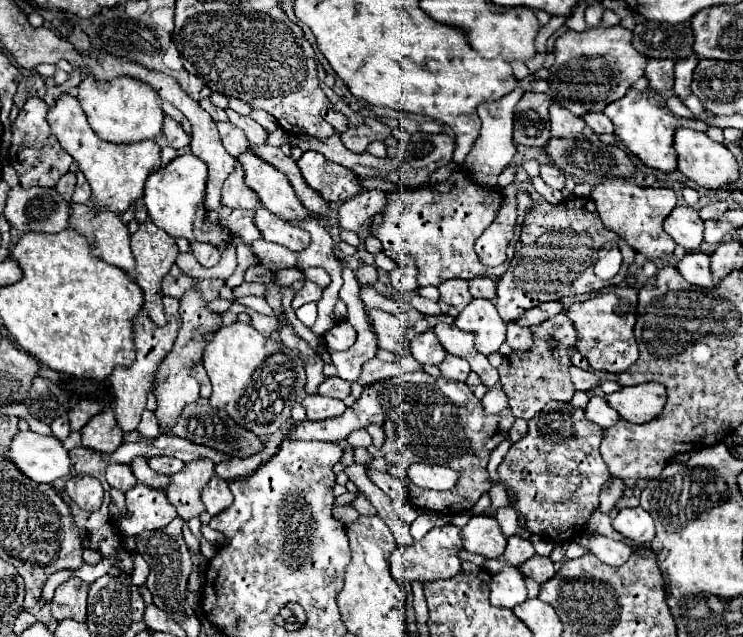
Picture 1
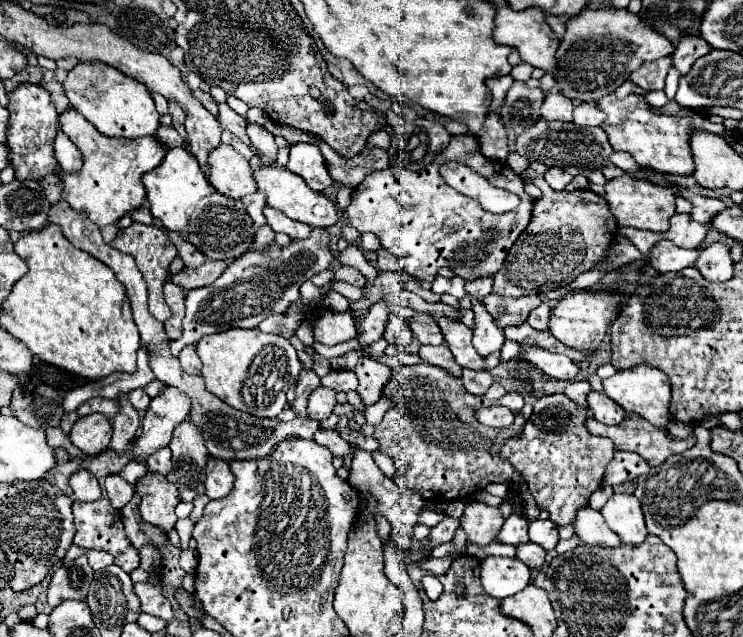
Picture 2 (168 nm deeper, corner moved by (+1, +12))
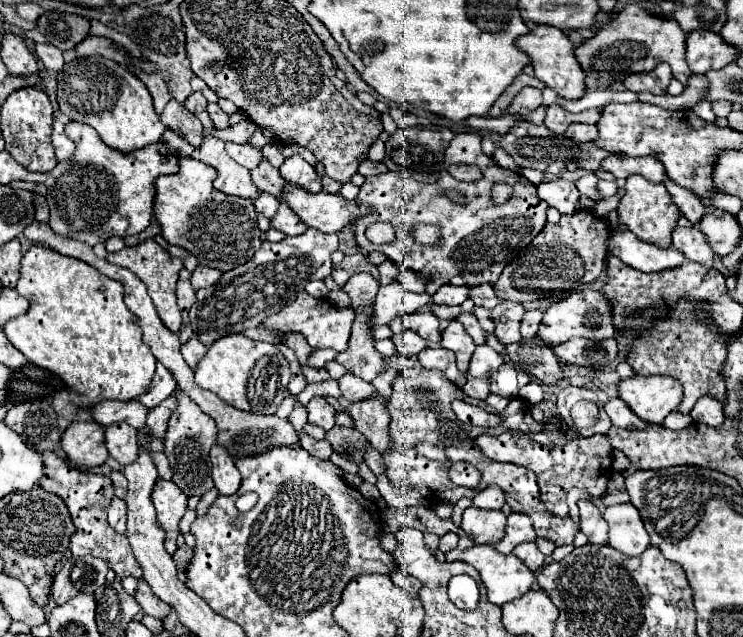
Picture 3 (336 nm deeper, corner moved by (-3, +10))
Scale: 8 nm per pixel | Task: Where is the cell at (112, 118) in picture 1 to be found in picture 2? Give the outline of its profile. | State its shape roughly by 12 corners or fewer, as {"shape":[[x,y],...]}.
{"shape":[[79,62],[63,88],[105,136],[155,134],[149,88],[107,64]]}

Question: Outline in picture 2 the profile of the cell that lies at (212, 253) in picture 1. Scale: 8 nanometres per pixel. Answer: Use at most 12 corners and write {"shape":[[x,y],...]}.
{"shape":[[169,232],[169,238],[179,250],[185,266],[197,268],[205,264],[205,256],[187,244],[179,232]]}

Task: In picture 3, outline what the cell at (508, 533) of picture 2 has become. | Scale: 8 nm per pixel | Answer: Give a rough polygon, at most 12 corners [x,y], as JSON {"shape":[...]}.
{"shape":[[513,512],[507,532],[495,544],[501,554],[537,538],[533,520]]}

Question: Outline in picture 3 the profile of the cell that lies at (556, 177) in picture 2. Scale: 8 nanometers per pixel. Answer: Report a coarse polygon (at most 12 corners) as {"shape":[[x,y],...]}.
{"shape":[[557,178],[537,186],[539,198],[559,214],[575,214],[575,182]]}

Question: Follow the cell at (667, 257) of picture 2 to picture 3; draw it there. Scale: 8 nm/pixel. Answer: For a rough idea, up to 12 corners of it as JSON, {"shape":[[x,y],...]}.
{"shape":[[611,230],[607,250],[639,272],[675,268],[685,256]]}

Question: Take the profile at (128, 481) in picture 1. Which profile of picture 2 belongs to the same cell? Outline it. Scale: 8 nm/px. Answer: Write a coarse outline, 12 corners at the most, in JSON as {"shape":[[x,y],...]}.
{"shape":[[121,474],[107,476],[111,506],[121,510],[133,498],[133,486]]}

